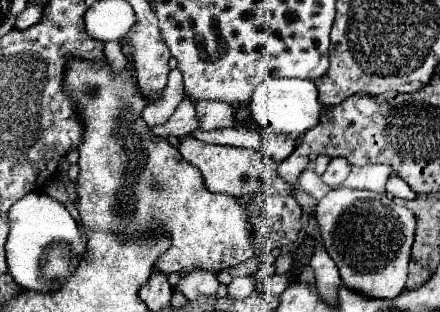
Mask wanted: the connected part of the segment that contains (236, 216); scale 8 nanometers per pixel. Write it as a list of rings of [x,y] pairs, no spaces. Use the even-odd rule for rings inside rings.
[[[126,43],[122,45],[124,55],[128,57],[130,65],[124,73],[114,75],[110,65],[96,65],[92,61],[78,61],[70,59],[70,65],[66,69],[64,85],[70,93],[72,101],[76,103],[86,133],[82,139],[80,151],[80,175],[78,175],[78,213],[86,227],[102,227],[108,231],[114,231],[122,237],[152,231],[152,229],[164,229],[172,243],[168,251],[164,251],[158,261],[154,263],[154,269],[170,275],[170,273],[184,273],[192,267],[202,267],[208,271],[220,271],[234,267],[238,263],[248,261],[254,253],[254,241],[252,241],[252,227],[248,211],[242,207],[242,203],[232,195],[214,195],[206,189],[202,173],[196,165],[190,165],[184,161],[168,141],[154,141],[148,135],[148,125],[140,119],[140,111],[146,107],[144,97],[138,95],[138,85],[134,81],[134,67],[130,59],[130,51]]]

